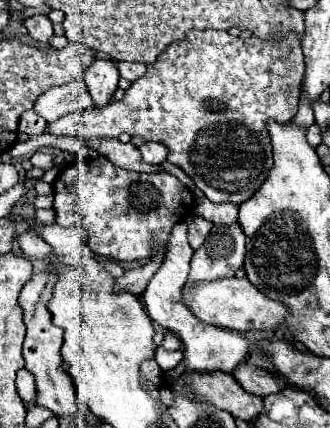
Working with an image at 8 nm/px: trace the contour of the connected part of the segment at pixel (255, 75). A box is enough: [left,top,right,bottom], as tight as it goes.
[47,29,303,205]

